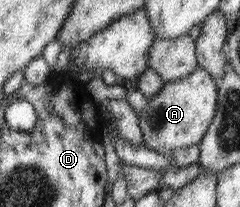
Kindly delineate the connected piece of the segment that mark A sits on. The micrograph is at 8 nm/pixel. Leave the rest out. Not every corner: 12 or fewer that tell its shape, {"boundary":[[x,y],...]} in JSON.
{"boundary":[[202,66],[165,83],[138,112],[143,145],[198,145],[219,84]]}

